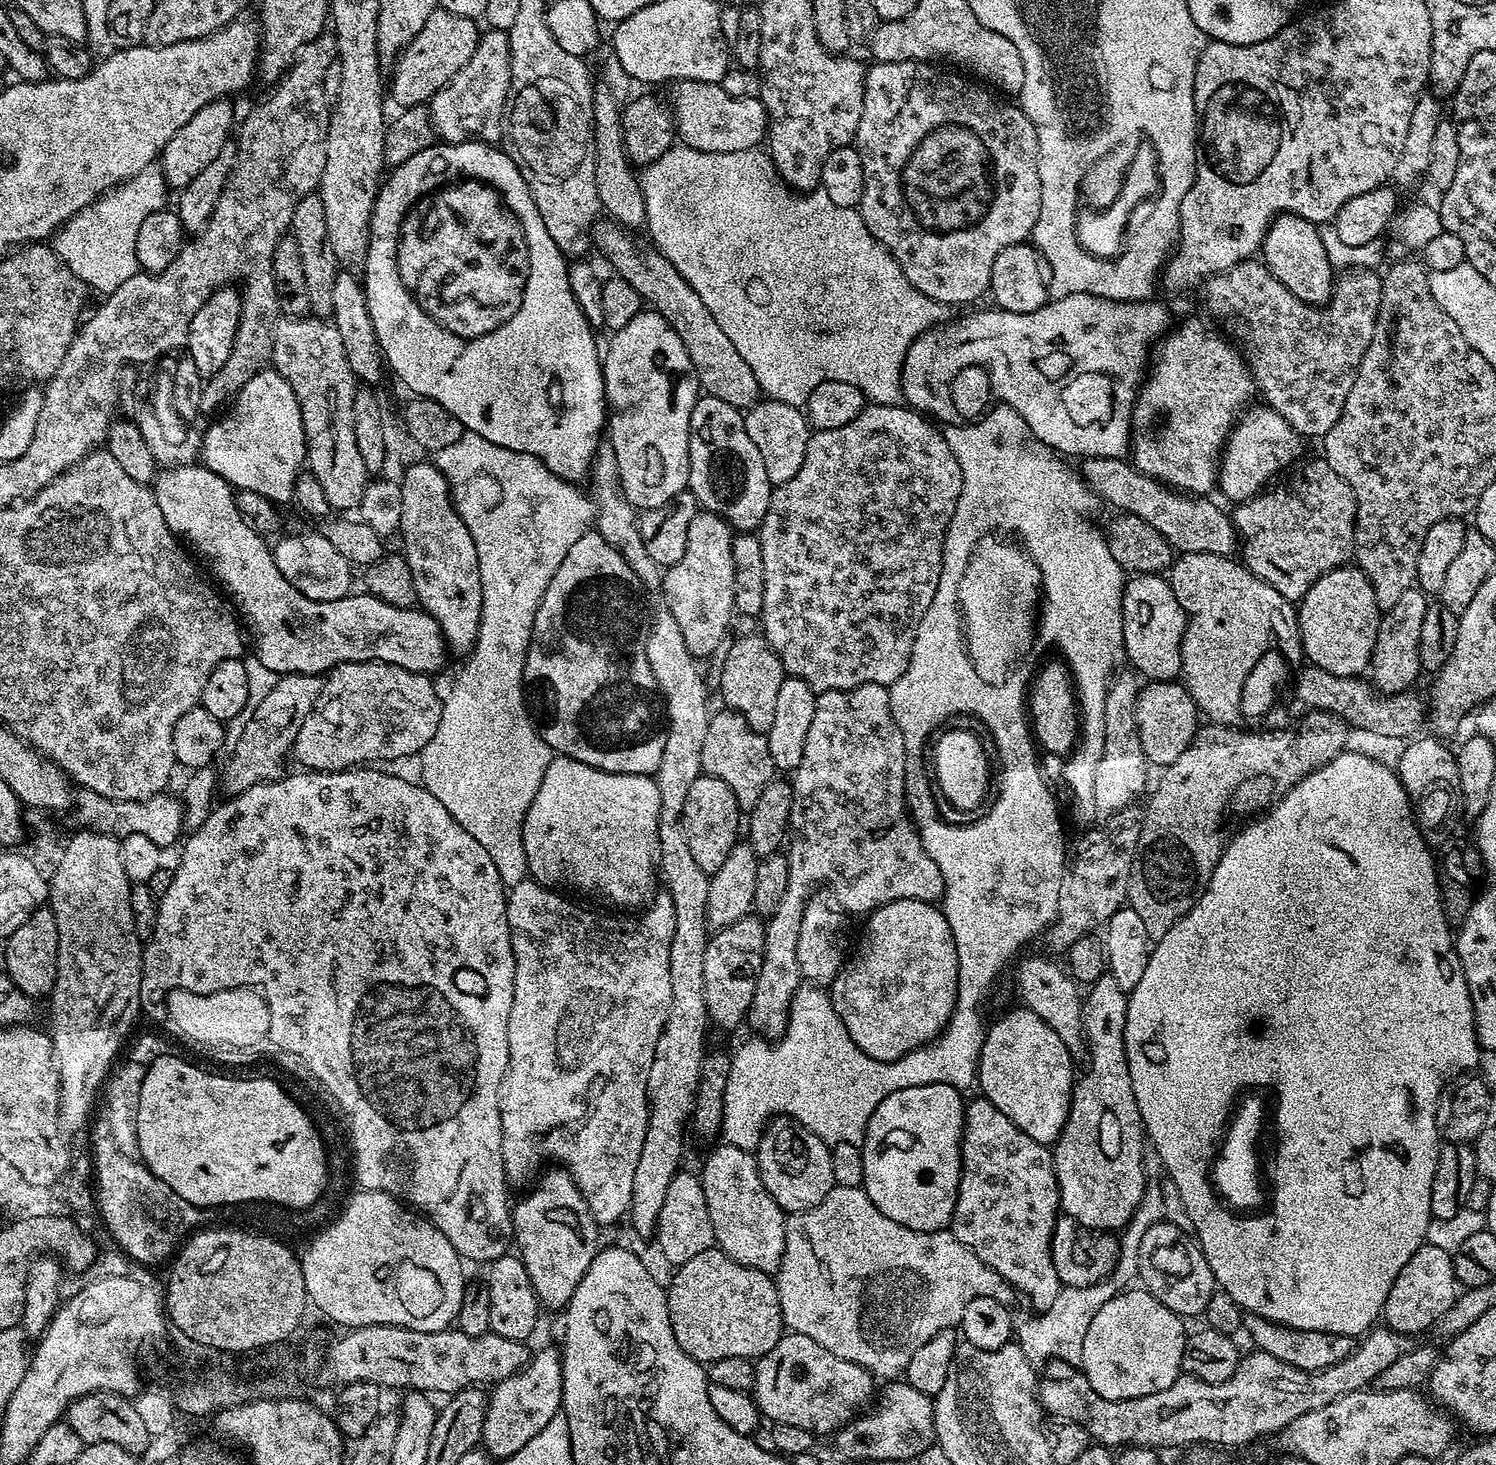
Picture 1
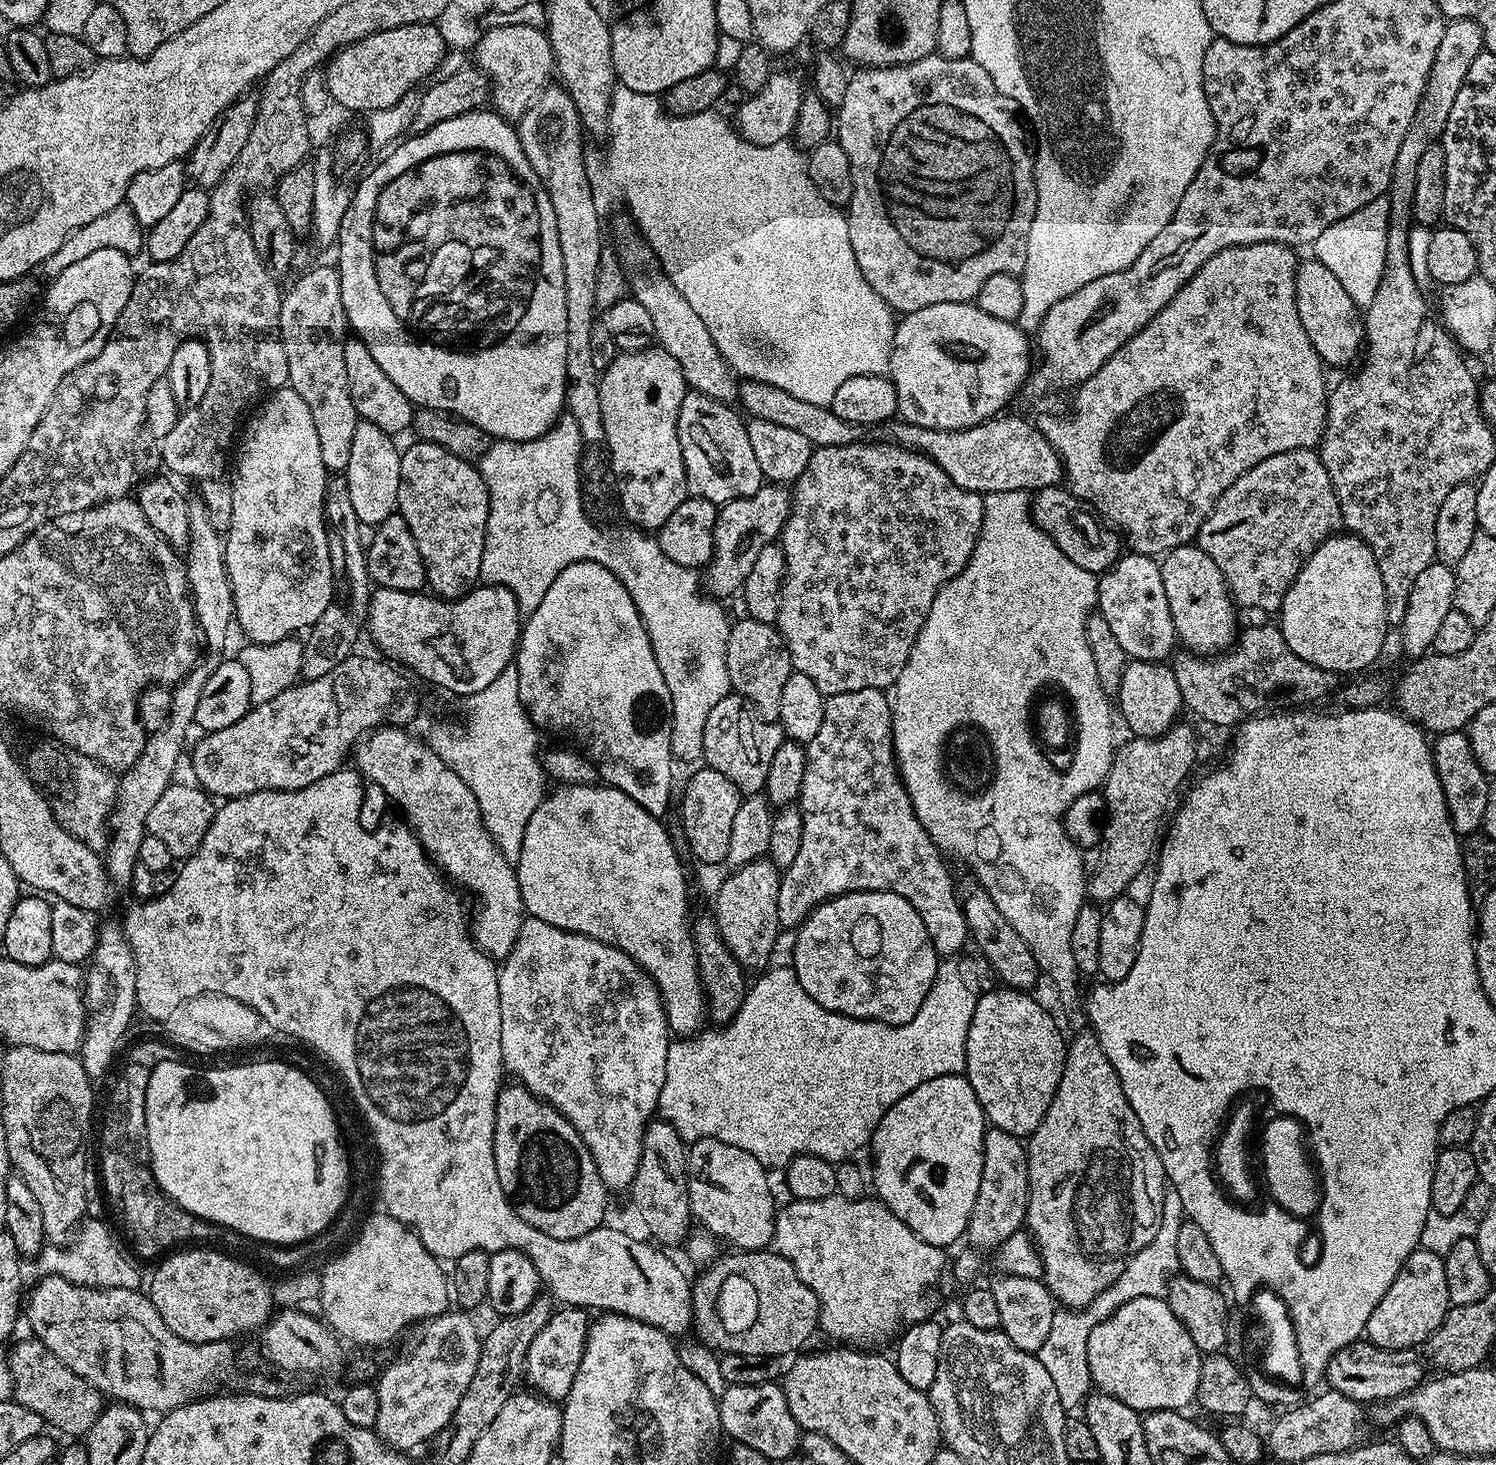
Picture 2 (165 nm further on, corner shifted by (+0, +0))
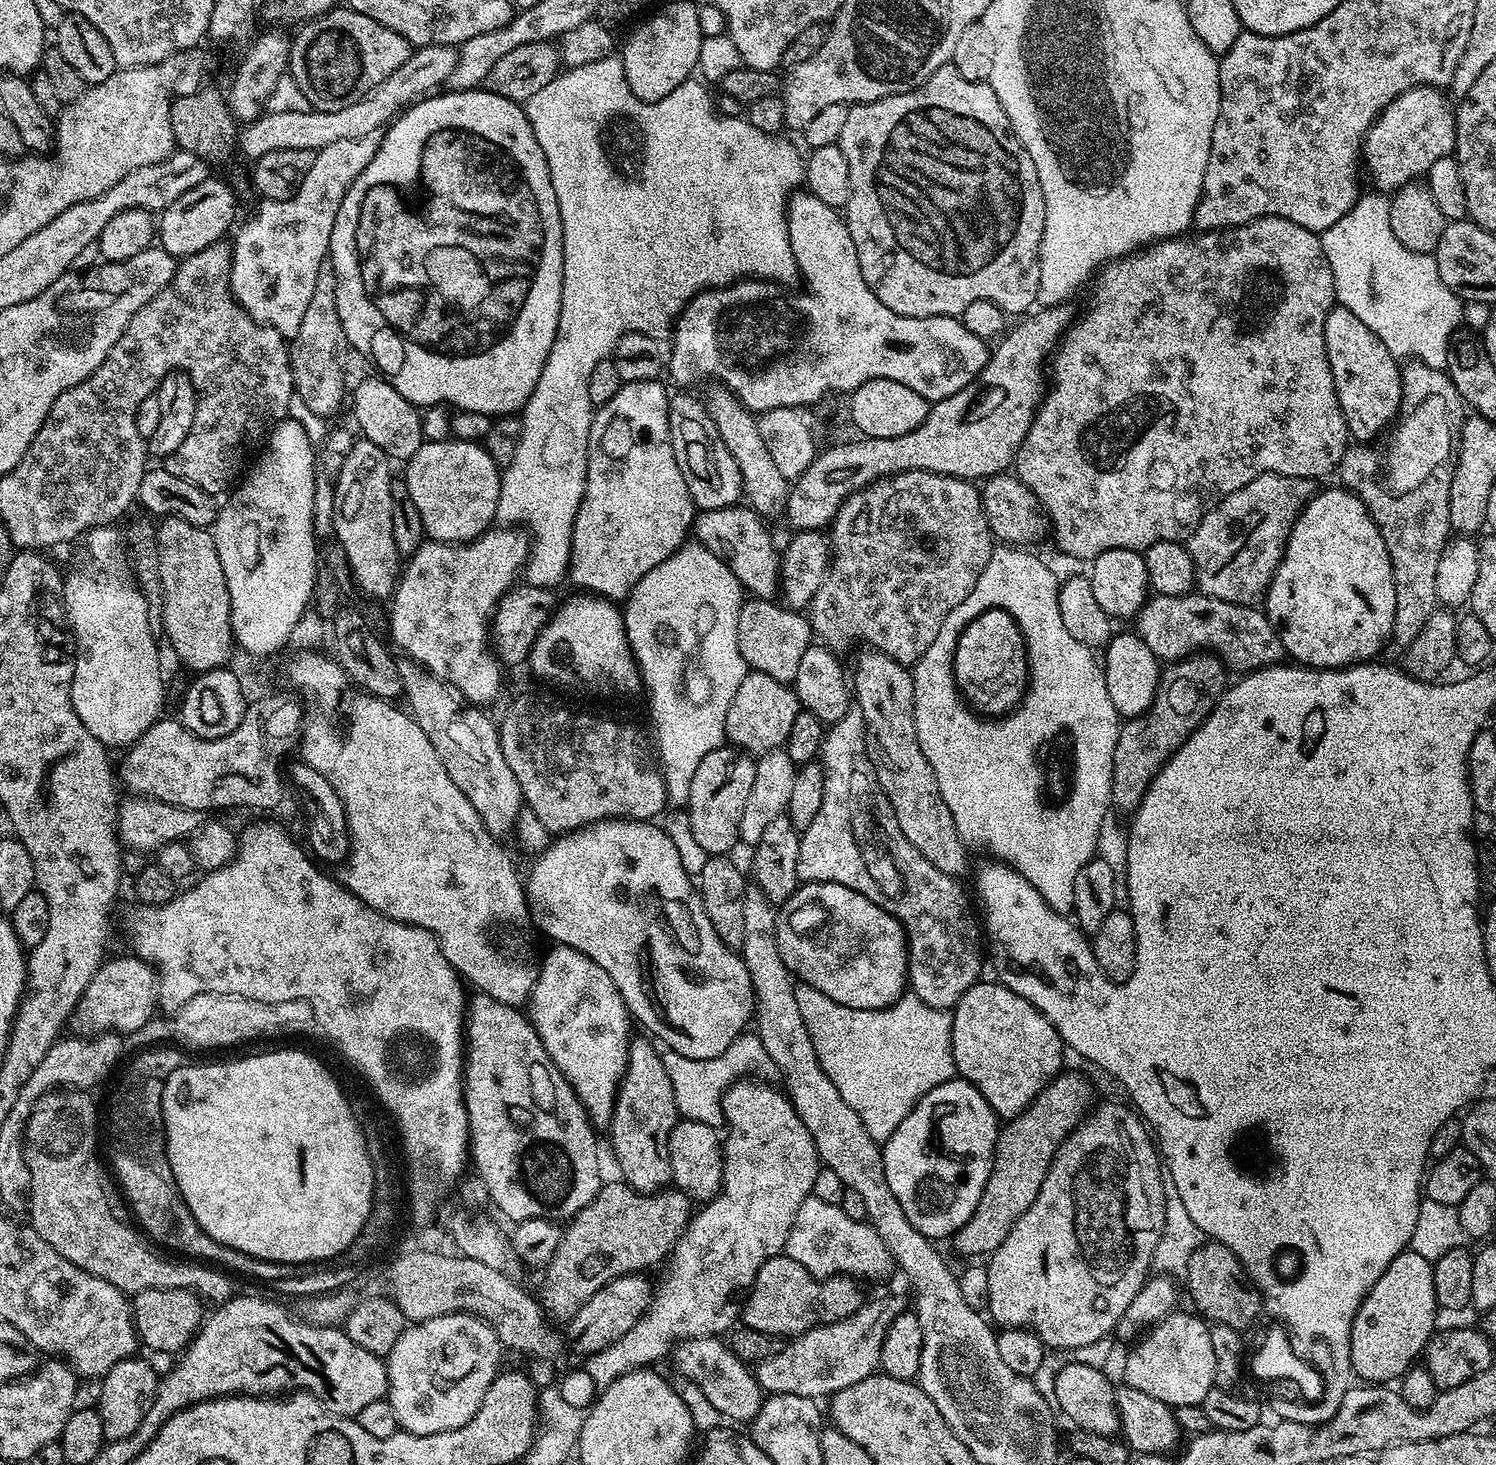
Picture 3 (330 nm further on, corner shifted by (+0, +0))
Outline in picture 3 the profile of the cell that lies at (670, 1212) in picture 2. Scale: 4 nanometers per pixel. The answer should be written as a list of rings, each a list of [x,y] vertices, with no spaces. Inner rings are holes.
[[[633,1039],[628,1045],[628,1064],[616,1091],[610,1133],[616,1164],[624,1175],[621,1176],[623,1183],[629,1184],[636,1192],[654,1193],[672,1184],[668,1143],[678,1122],[678,1113],[674,1086],[670,1086],[670,1074],[666,1074],[661,1049],[651,1039],[643,1039]]]

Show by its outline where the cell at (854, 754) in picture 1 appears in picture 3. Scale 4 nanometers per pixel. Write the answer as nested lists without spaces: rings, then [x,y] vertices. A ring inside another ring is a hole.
[[[855,706],[849,707],[848,712],[825,731],[824,746],[819,755],[825,767],[824,797],[814,822],[803,829],[798,850],[798,874],[801,881],[809,884],[834,882],[846,886],[889,912],[908,935],[911,956],[908,962],[908,988],[911,995],[922,998],[922,1002],[928,1006],[951,1010],[960,1001],[962,994],[966,994],[966,990],[970,990],[970,986],[981,979],[982,928],[977,917],[975,920],[968,909],[968,896],[960,885],[963,883],[942,874],[942,870],[926,862],[926,858],[922,858],[922,854],[910,846],[910,838],[902,834],[896,812],[890,806],[868,757],[864,735],[864,715]]]

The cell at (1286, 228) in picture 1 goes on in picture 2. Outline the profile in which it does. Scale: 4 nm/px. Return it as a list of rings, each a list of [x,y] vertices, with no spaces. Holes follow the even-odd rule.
[[[1315,258],[1296,265],[1296,301],[1298,318],[1310,337],[1310,346],[1319,354],[1325,365],[1344,368],[1347,364],[1355,365],[1358,353],[1363,349],[1364,317],[1361,309],[1346,294],[1342,282],[1334,278],[1334,273]],[[1356,360],[1356,361],[1355,361]]]

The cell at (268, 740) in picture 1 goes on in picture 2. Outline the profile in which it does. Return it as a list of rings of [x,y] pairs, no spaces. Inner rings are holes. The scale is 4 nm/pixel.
[[[329,475],[324,495],[324,518],[327,527],[342,538],[342,547],[346,549],[346,570],[342,576],[343,579],[348,579],[348,601],[345,604],[340,604],[340,602],[331,604],[322,614],[322,618],[318,618],[318,622],[307,629],[308,640],[303,641],[304,657],[300,671],[304,680],[322,678],[322,674],[334,670],[334,666],[346,662],[346,658],[353,655],[355,648],[352,647],[355,646],[360,632],[362,636],[362,629],[368,619],[368,603],[372,601],[374,591],[372,575],[368,569],[366,540],[365,537],[360,537],[362,525],[358,513],[354,510],[354,505],[350,502],[347,475]]]

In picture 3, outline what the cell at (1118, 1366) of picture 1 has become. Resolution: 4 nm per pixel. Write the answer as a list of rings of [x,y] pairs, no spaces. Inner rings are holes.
[[[1174,1311],[1165,1320],[1153,1324],[1124,1360],[1123,1383],[1142,1390],[1142,1394],[1150,1394],[1150,1398],[1158,1398],[1158,1402],[1172,1405],[1173,1409],[1203,1405],[1206,1394],[1214,1386],[1214,1346],[1210,1343],[1209,1321],[1188,1312]]]

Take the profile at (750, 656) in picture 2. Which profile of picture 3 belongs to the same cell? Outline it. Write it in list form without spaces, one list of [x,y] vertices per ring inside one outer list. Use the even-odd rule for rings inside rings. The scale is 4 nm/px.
[[[745,599],[738,614],[738,650],[753,672],[770,674],[770,678],[778,678],[778,682],[791,685],[798,674],[798,665],[802,663],[802,654],[806,654],[809,644],[813,643],[814,633],[807,615],[793,610],[775,599]]]

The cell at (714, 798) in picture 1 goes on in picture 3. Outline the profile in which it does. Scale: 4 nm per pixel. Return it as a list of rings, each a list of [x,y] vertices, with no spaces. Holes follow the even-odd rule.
[[[735,746],[710,750],[710,754],[698,762],[698,770],[694,770],[694,782],[690,782],[690,798],[686,809],[694,839],[709,856],[722,856],[731,853],[732,847],[737,847],[742,809],[746,807],[750,786],[754,786],[755,769],[756,760]]]

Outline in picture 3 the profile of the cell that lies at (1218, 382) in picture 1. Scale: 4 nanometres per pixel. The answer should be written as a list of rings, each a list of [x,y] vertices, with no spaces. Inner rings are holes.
[[[1263,216],[1242,226],[1192,235],[1159,241],[1158,248],[1168,253],[1154,257],[1141,272],[1132,272],[1132,256],[1121,256],[1118,260],[1109,260],[1095,273],[1092,305],[1088,313],[1064,333],[1051,357],[1050,391],[1041,400],[1040,409],[1016,455],[1014,475],[1040,499],[1048,514],[1051,539],[1056,539],[1057,546],[1076,560],[1091,562],[1106,550],[1121,548],[1143,553],[1158,542],[1187,541],[1209,508],[1234,494],[1234,490],[1242,490],[1246,482],[1254,482],[1254,478],[1271,472],[1319,481],[1319,476],[1328,476],[1331,472],[1333,475],[1339,469],[1340,459],[1350,447],[1348,427],[1326,358],[1324,323],[1326,314],[1336,304],[1336,291],[1320,236],[1281,216]]]

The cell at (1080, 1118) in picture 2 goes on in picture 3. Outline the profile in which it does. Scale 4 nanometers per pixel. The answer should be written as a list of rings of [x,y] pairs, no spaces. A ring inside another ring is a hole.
[[[1097,1103],[1088,1112],[1082,1123],[1062,1141],[1059,1150],[1056,1151],[1056,1157],[1052,1159],[1050,1170],[1042,1182],[1042,1190],[1038,1190],[1038,1198],[1034,1198],[1034,1202],[1030,1202],[1030,1210],[1026,1210],[1026,1214],[1022,1214],[1022,1218],[1018,1218],[1018,1222],[1014,1222],[1014,1230],[1010,1230],[1010,1234],[1006,1234],[1006,1242],[1002,1242],[1002,1246],[998,1246],[998,1250],[991,1253],[986,1264],[990,1278],[990,1294],[986,1312],[991,1323],[1004,1328],[1027,1328],[1039,1336],[1045,1349],[1048,1350],[1060,1350],[1056,1348],[1071,1350],[1088,1346],[1092,1342],[1098,1342],[1099,1339],[1107,1337],[1115,1329],[1122,1314],[1126,1314],[1126,1306],[1130,1306],[1130,1302],[1134,1302],[1138,1290],[1142,1290],[1145,1280],[1149,1279],[1150,1273],[1153,1271],[1154,1250],[1164,1232],[1162,1160],[1158,1155],[1157,1145],[1146,1127],[1145,1121],[1127,1103],[1100,1103]]]

